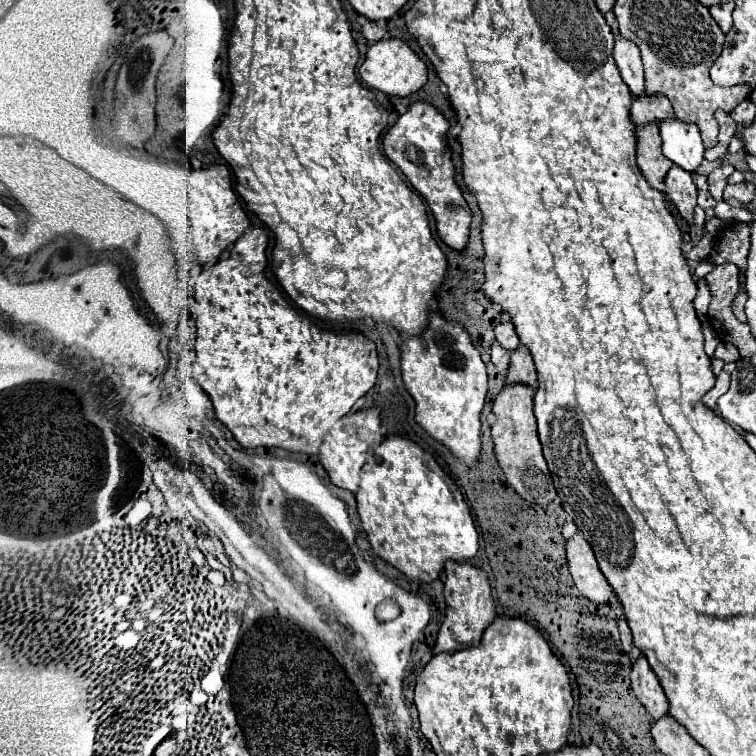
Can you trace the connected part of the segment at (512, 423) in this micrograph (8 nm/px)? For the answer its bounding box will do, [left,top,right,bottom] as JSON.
[491,383,555,507]

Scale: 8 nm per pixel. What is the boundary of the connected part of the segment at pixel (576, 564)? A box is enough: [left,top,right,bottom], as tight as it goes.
[567,533,613,603]

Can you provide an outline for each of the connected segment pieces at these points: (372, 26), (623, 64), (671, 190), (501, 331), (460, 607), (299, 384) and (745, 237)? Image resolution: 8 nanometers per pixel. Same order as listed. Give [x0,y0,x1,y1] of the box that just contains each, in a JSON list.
[[361,21,387,45],[613,33,643,95],[663,165,697,225],[495,321,519,351],[433,561,495,653],[193,227,379,453],[707,223,749,269]]

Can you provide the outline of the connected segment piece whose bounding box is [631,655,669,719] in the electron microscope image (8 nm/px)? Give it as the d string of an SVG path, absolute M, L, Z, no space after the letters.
M643 655L633 663L631 687L633 687L635 695L645 705L647 713L653 719L659 719L659 717L663 717L667 713L669 703L667 703L665 691L663 691L657 675L653 673L653 669L649 667L649 663L647 663L647 659Z

